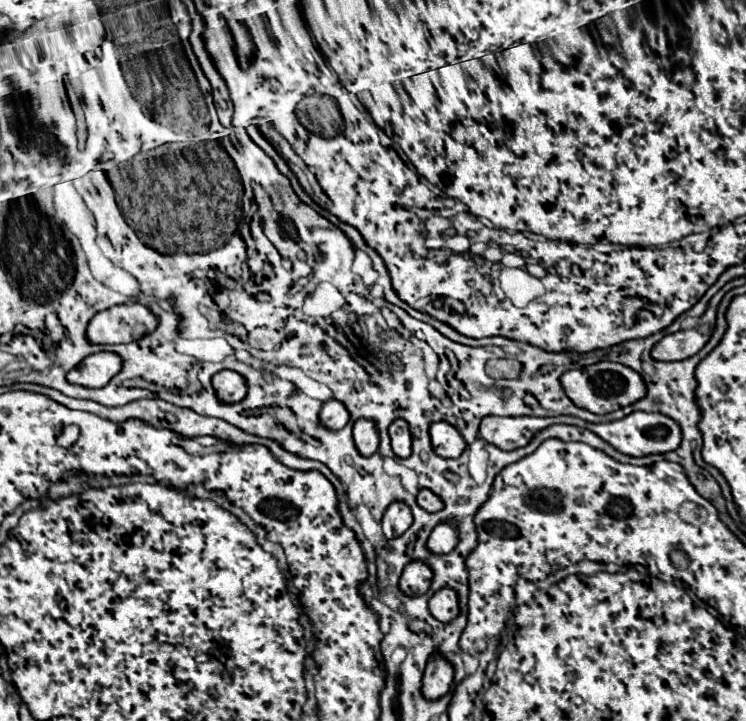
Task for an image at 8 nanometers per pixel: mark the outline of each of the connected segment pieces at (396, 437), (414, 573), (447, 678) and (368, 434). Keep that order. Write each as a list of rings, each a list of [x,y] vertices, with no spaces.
[[[396,419],[388,427],[388,435],[390,435],[390,445],[394,455],[400,459],[406,459],[412,453],[412,437],[408,431],[408,423],[404,423],[404,419]]]
[[[410,563],[400,581],[398,581],[398,587],[404,595],[408,597],[416,597],[416,595],[424,595],[430,587],[430,581],[432,581],[432,571],[428,571],[428,567],[424,567],[424,563]]]
[[[438,655],[430,659],[430,663],[426,665],[424,677],[422,677],[422,695],[428,701],[436,701],[442,695],[448,693],[450,685],[452,685],[452,665],[444,663],[444,659],[440,659]]]
[[[358,419],[352,427],[352,437],[354,437],[354,445],[360,451],[360,455],[370,457],[376,453],[380,439],[378,439],[378,431],[372,421]]]

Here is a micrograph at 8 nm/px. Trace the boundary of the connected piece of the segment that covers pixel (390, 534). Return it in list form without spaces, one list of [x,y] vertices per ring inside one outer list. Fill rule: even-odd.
[[[392,503],[382,517],[382,533],[386,539],[400,537],[412,525],[412,513],[404,503]]]

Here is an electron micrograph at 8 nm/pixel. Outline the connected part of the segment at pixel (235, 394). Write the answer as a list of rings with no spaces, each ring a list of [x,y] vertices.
[[[218,371],[212,377],[212,387],[216,391],[218,401],[222,403],[238,403],[246,395],[246,383],[244,377],[238,375],[236,371]]]

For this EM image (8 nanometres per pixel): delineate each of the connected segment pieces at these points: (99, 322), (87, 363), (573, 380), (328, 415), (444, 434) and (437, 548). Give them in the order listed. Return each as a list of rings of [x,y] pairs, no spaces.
[[[126,303],[96,313],[86,327],[86,339],[94,345],[130,343],[154,329],[156,317],[148,307],[142,303]]]
[[[96,353],[66,373],[68,383],[100,389],[120,371],[120,357],[114,353]]]
[[[600,361],[588,367],[566,371],[560,377],[560,385],[576,407],[598,415],[612,413],[644,397],[644,381],[640,379],[640,375],[636,375],[636,371],[632,371],[630,367],[624,367],[622,363],[612,363],[612,361]]]
[[[332,399],[332,401],[326,401],[322,405],[318,419],[320,419],[322,427],[326,427],[330,431],[338,431],[338,429],[342,429],[350,421],[350,415],[348,415],[346,407],[340,401]]]
[[[444,421],[430,425],[430,443],[432,443],[434,453],[446,459],[450,457],[454,459],[466,449],[462,435],[450,423],[444,423]]]
[[[440,523],[432,529],[426,541],[426,547],[436,555],[444,555],[444,553],[450,553],[456,547],[456,543],[458,543],[458,537],[452,523]]]

